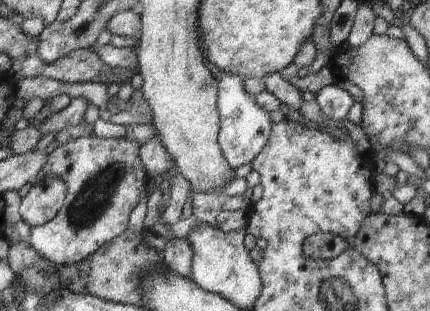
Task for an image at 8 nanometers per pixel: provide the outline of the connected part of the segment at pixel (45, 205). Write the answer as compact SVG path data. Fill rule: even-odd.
M50 176L36 181L25 201L20 204L20 216L30 226L40 226L60 210L66 198L66 185L59 176Z

